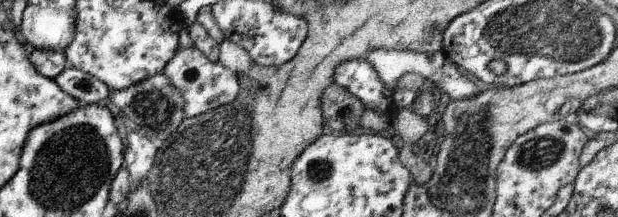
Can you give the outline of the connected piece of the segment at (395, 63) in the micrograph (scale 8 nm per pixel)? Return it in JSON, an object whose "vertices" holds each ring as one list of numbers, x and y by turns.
{"vertices":[[378,48,371,50,367,54,366,61,376,69,384,85,392,92,396,91,396,82,401,75,406,72,415,72,429,78,437,89,449,95,451,101,467,100,474,96,477,97,478,93,480,93,476,82,470,80,466,74,462,73,461,68,442,51,433,54,422,54,414,53,410,50,385,50]]}

